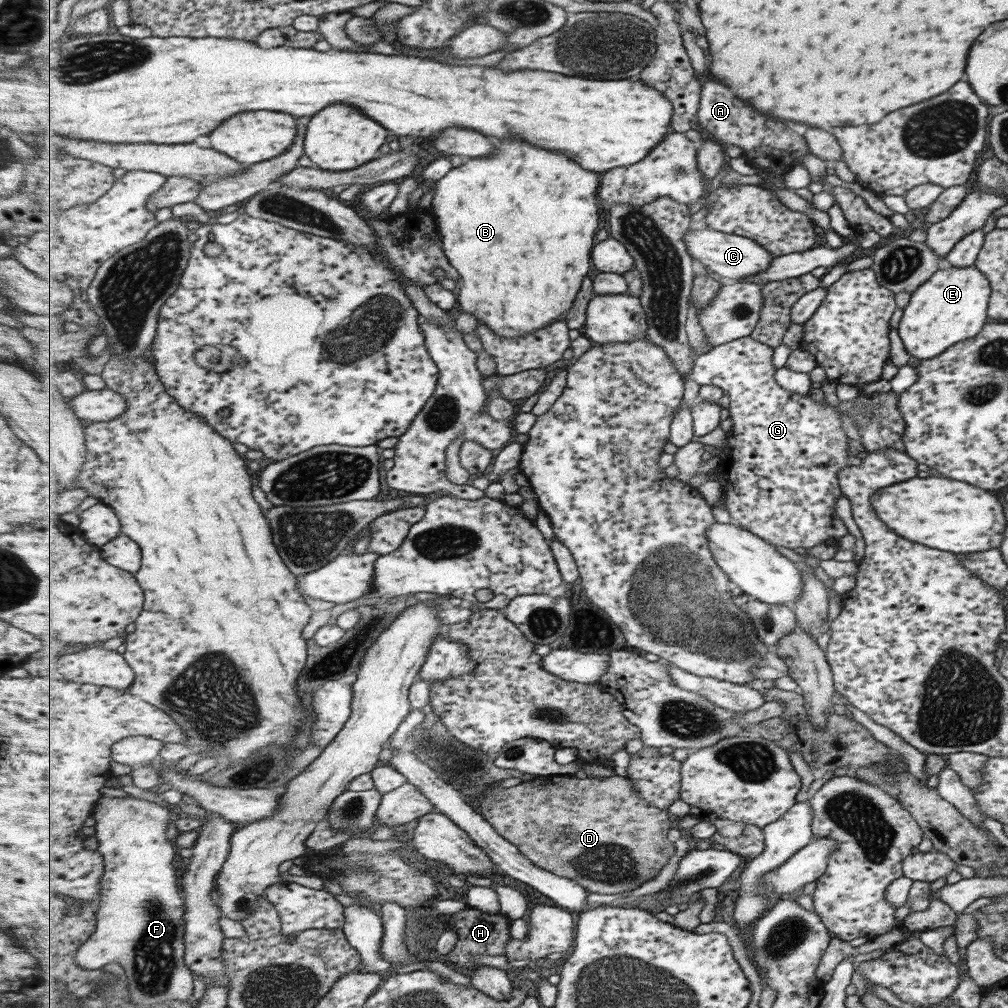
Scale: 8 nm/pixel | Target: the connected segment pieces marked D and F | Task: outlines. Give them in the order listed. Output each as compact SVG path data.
M613 775L607 778L585 778L585 780L579 780L579 778L565 778L565 786L561 784L545 784L545 780L535 780L535 782L525 782L525 784L519 784L515 788L509 788L509 790L501 790L499 786L491 790L491 794L487 794L487 798L481 804L483 808L483 816L497 828L497 832L501 836L505 836L507 840L511 840L527 858L535 860L537 866L544 868L545 870L551 871L559 876L564 876L575 881L579 881L589 892L595 892L597 894L625 894L625 892L633 892L637 890L639 886L643 886L645 882L653 880L659 876L659 872L667 866L669 858L677 852L675 850L675 844L669 840L669 830L675 827L676 820L668 812L653 806L647 800L644 800L639 791L635 789L633 781L627 777Z
M102 797L98 802L94 818L94 835L98 839L97 850L105 857L105 874L101 884L101 895L96 903L98 923L95 934L77 950L75 961L85 970L102 969L109 962L117 962L126 970L130 982L131 998L134 1005L155 1006L171 1000L193 1003L195 975L185 966L185 911L187 904L179 892L177 872L173 860L177 850L173 840L167 839L169 810L157 803L127 797Z

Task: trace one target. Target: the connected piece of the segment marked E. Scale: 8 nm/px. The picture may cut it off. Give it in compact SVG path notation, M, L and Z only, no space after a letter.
M975 266L935 270L925 282L910 293L903 307L898 336L911 362L927 360L941 354L952 344L973 338L990 320L986 315L990 295L989 282Z

